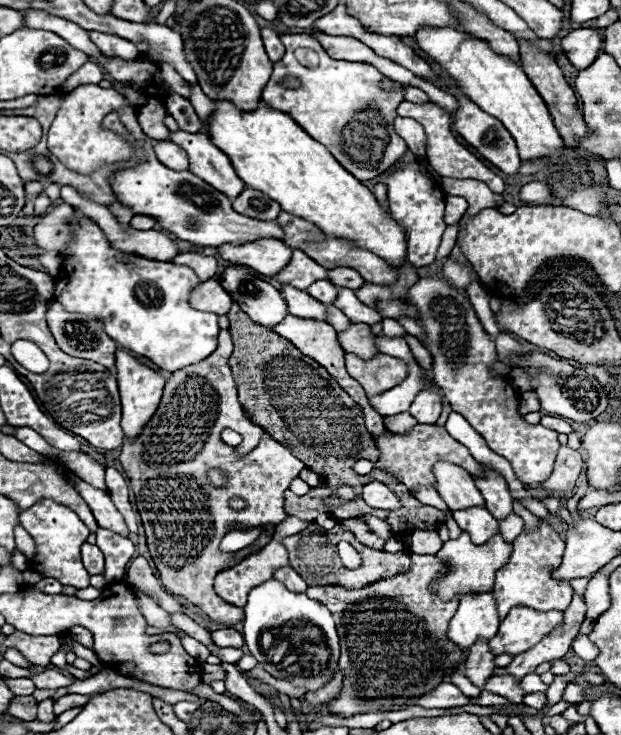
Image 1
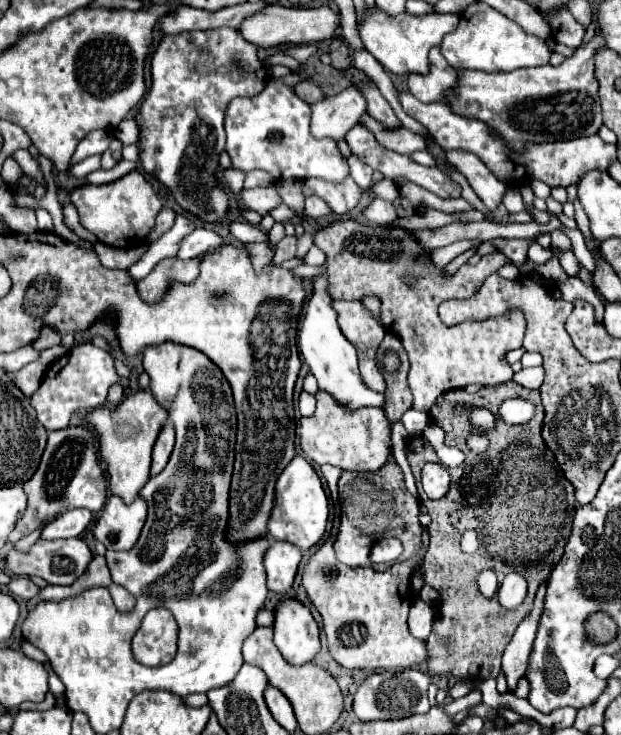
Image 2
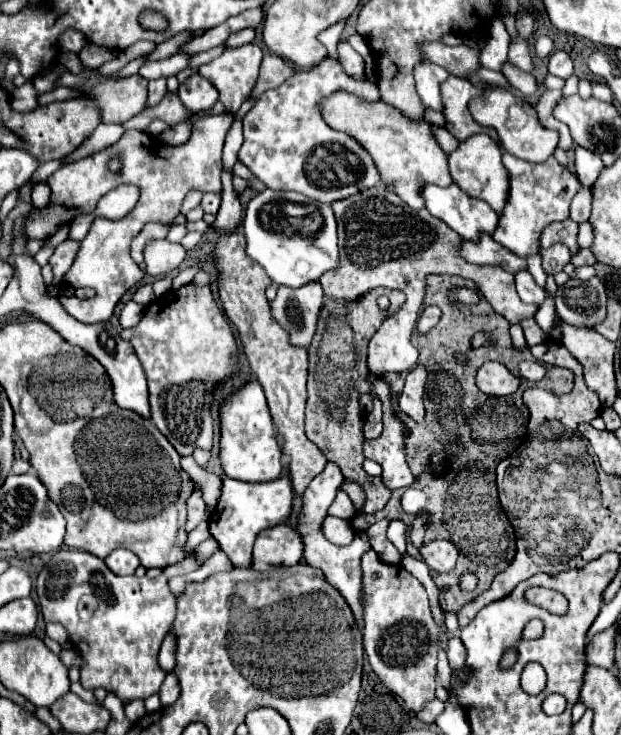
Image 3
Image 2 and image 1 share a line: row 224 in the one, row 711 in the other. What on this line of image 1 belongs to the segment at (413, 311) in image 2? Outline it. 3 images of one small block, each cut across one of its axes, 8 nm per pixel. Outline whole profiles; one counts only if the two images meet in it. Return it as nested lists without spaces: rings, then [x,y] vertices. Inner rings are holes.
[[[428,530],[414,532],[412,553],[410,553],[411,565],[407,573],[380,580],[360,590],[346,590],[342,586],[310,586],[306,590],[310,598],[330,608],[336,620],[338,636],[340,636],[340,650],[342,650],[340,672],[344,680],[342,680],[342,688],[338,696],[324,704],[330,714],[348,718],[348,716],[378,712],[378,710],[402,710],[408,704],[412,704],[418,696],[424,696],[426,692],[432,692],[438,684],[450,680],[454,672],[464,670],[468,652],[450,644],[446,636],[450,620],[458,608],[458,600],[442,600],[440,596],[432,592],[434,580],[446,574],[447,566],[435,555],[417,555],[436,554],[440,548],[442,548],[442,542],[438,538],[438,532],[428,532]]]

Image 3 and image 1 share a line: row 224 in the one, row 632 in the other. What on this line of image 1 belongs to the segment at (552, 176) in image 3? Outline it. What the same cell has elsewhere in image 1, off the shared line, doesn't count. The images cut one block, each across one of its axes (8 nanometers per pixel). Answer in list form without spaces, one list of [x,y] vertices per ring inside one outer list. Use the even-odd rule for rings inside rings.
[[[514,606],[508,616],[500,622],[498,636],[490,640],[490,648],[494,654],[520,654],[538,644],[554,626],[562,622],[562,612],[550,610],[540,612],[526,606]]]

